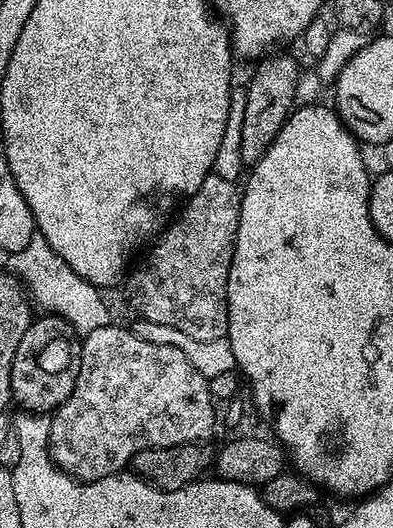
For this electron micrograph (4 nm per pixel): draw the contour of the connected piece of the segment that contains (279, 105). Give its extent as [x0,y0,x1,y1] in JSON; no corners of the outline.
[242,53,300,167]

